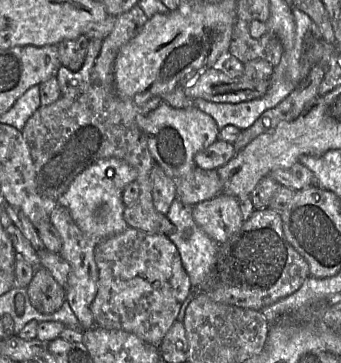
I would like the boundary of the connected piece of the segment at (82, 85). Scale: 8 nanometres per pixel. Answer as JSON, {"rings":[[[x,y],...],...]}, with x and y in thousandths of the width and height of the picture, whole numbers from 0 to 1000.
{"rings":[[[267,107],[240,185],[226,196],[179,179],[164,215],[170,220],[179,264],[199,273],[226,270],[255,240],[270,190],[293,146],[302,110]]]}

